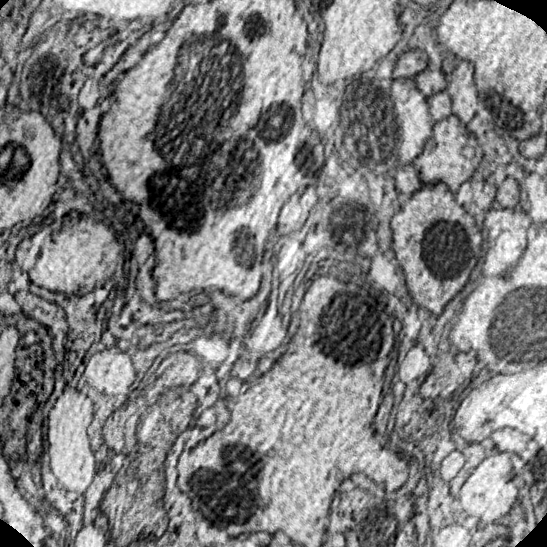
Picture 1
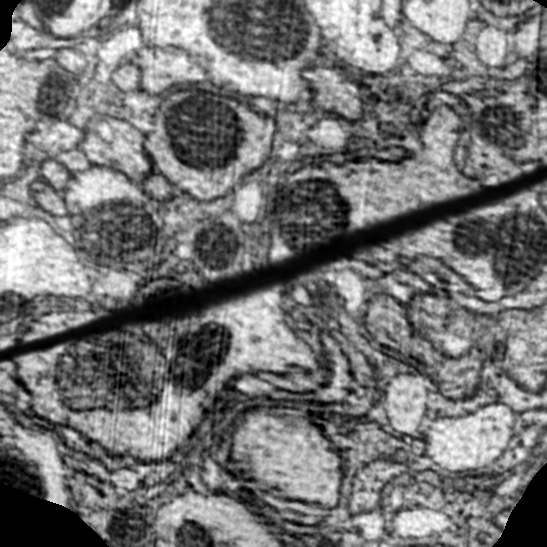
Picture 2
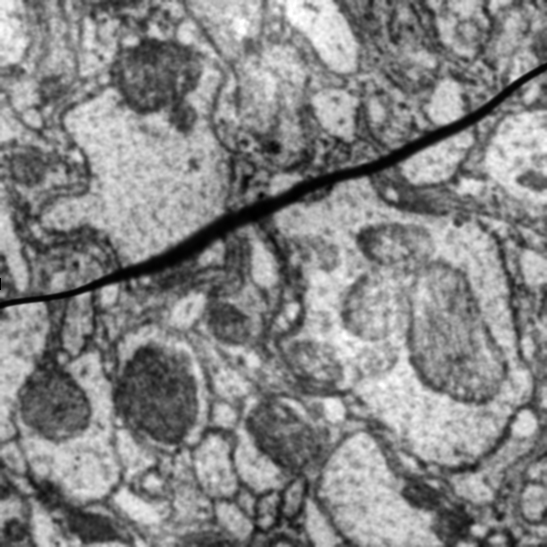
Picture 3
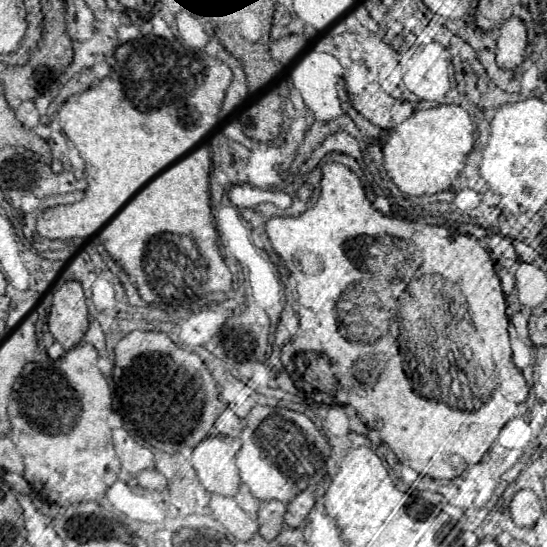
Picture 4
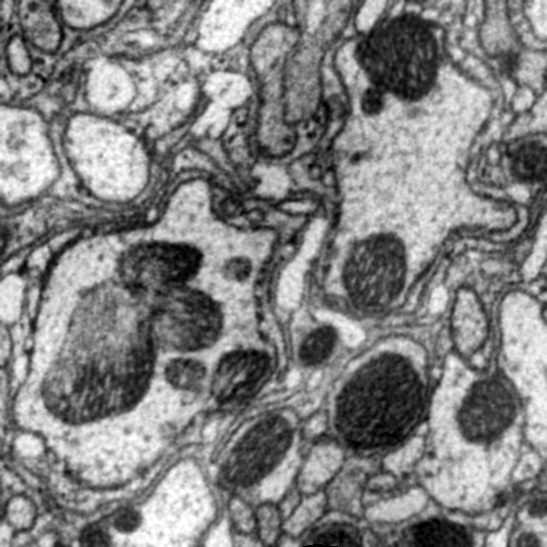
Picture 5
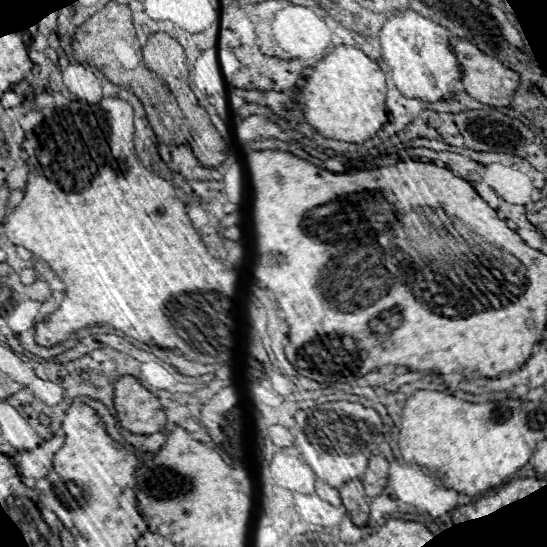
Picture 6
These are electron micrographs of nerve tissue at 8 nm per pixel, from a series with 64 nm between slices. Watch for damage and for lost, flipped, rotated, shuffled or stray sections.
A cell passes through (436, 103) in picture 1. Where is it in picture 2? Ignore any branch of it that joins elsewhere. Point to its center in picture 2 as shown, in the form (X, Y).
(75, 160)

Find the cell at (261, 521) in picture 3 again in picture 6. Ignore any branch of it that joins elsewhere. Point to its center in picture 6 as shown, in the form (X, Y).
(354, 498)

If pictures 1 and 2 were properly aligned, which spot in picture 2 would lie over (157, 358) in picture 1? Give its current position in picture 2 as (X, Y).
(381, 352)

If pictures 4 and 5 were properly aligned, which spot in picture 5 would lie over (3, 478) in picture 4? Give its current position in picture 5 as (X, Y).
(530, 493)

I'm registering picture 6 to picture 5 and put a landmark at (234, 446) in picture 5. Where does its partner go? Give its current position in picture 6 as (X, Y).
(359, 412)

